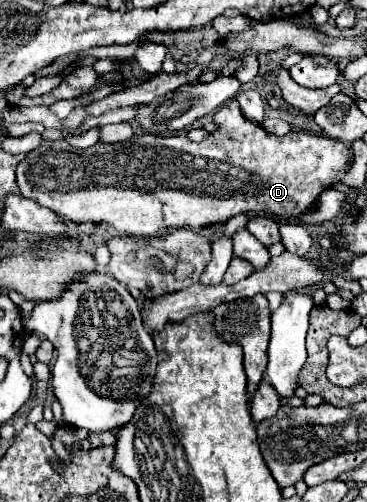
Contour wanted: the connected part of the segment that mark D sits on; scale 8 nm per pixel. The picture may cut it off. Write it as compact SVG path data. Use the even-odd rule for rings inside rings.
M236 99L224 103L224 107L214 113L214 123L218 129L200 143L192 143L186 137L134 135L126 143L96 143L86 151L78 151L70 147L66 139L44 141L18 165L16 181L26 199L52 209L64 221L106 223L124 235L158 237L158 233L166 235L182 227L200 231L210 225L222 225L238 213L264 213L278 223L300 223L304 213L316 209L320 193L342 183L340 179L350 167L350 149L338 139L302 131L290 131L284 137L270 135L260 123L248 121L242 115Z

